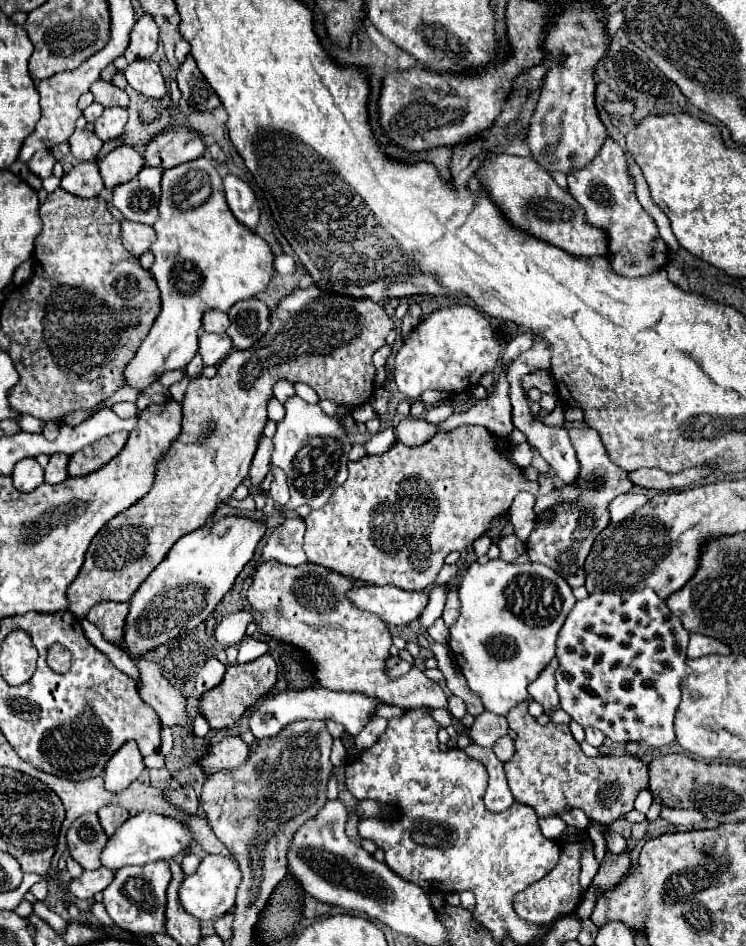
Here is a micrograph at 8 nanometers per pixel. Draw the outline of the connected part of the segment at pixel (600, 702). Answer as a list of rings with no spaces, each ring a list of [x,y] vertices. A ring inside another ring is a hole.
[[[643,589],[643,591],[625,591],[621,593],[591,593],[587,599],[577,601],[575,607],[571,609],[571,613],[567,615],[567,621],[563,625],[563,629],[559,631],[559,639],[557,639],[557,659],[559,659],[559,669],[555,673],[557,677],[557,691],[561,697],[561,709],[567,711],[573,721],[577,721],[581,727],[597,727],[599,731],[603,731],[611,741],[615,743],[645,743],[651,747],[665,747],[669,743],[675,741],[673,735],[673,717],[677,711],[677,705],[681,701],[681,689],[679,683],[685,675],[685,659],[687,659],[687,643],[689,643],[689,633],[683,629],[683,625],[679,623],[679,619],[669,611],[669,607],[665,605],[663,599],[657,597],[655,591],[651,589]]]

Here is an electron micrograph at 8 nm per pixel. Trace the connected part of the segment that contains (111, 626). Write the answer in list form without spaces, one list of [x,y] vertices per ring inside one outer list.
[[[103,601],[99,605],[93,605],[91,611],[85,615],[85,619],[91,621],[107,641],[119,643],[123,637],[123,623],[127,613],[129,613],[129,603]]]

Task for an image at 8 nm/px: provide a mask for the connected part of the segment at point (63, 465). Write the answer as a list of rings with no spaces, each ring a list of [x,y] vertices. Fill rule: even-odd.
[[[53,455],[49,465],[45,467],[45,483],[61,483],[65,481],[69,475],[67,475],[67,463],[69,463],[69,457],[67,455]]]

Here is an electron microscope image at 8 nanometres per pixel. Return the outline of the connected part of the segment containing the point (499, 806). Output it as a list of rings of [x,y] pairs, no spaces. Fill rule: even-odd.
[[[469,745],[465,747],[465,753],[473,759],[479,759],[481,763],[485,763],[487,771],[489,771],[489,787],[487,787],[487,793],[485,793],[485,805],[489,811],[493,813],[501,813],[505,811],[507,807],[511,807],[511,803],[515,803],[515,797],[511,795],[511,789],[507,785],[507,775],[505,775],[505,769],[503,769],[503,761],[499,761],[493,753],[493,749],[483,749],[479,745]]]

